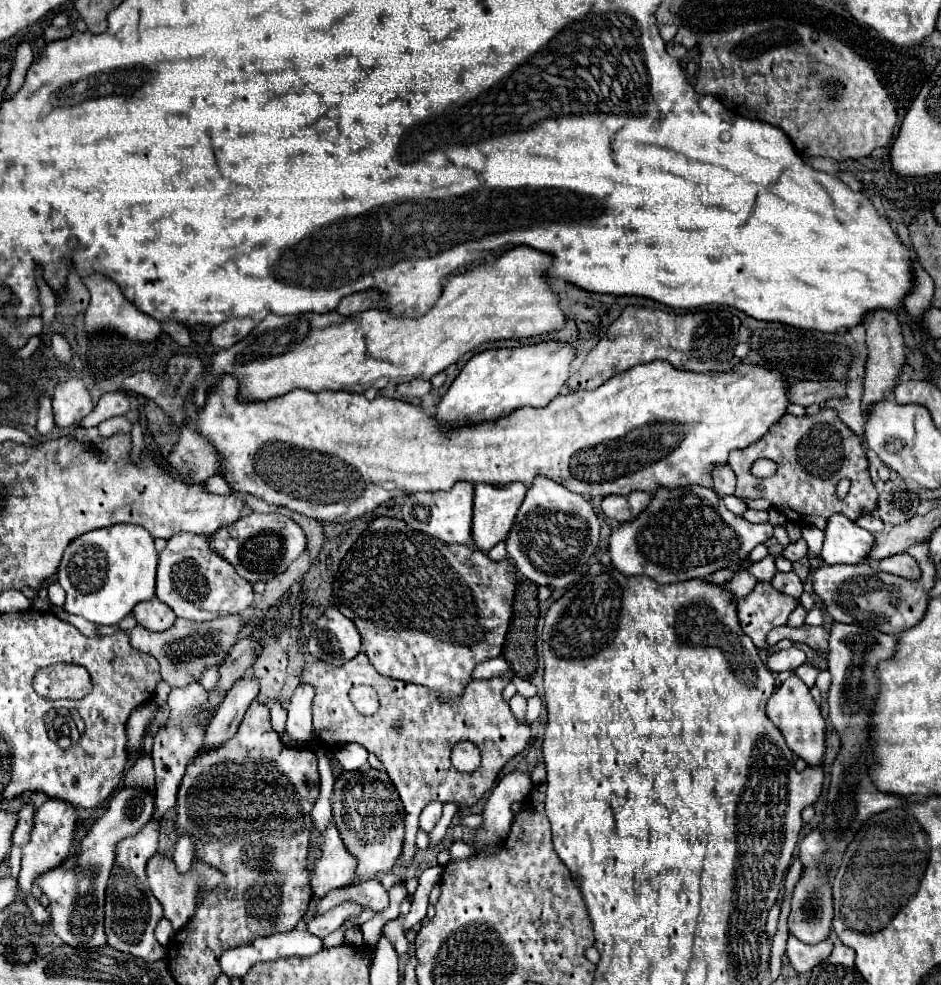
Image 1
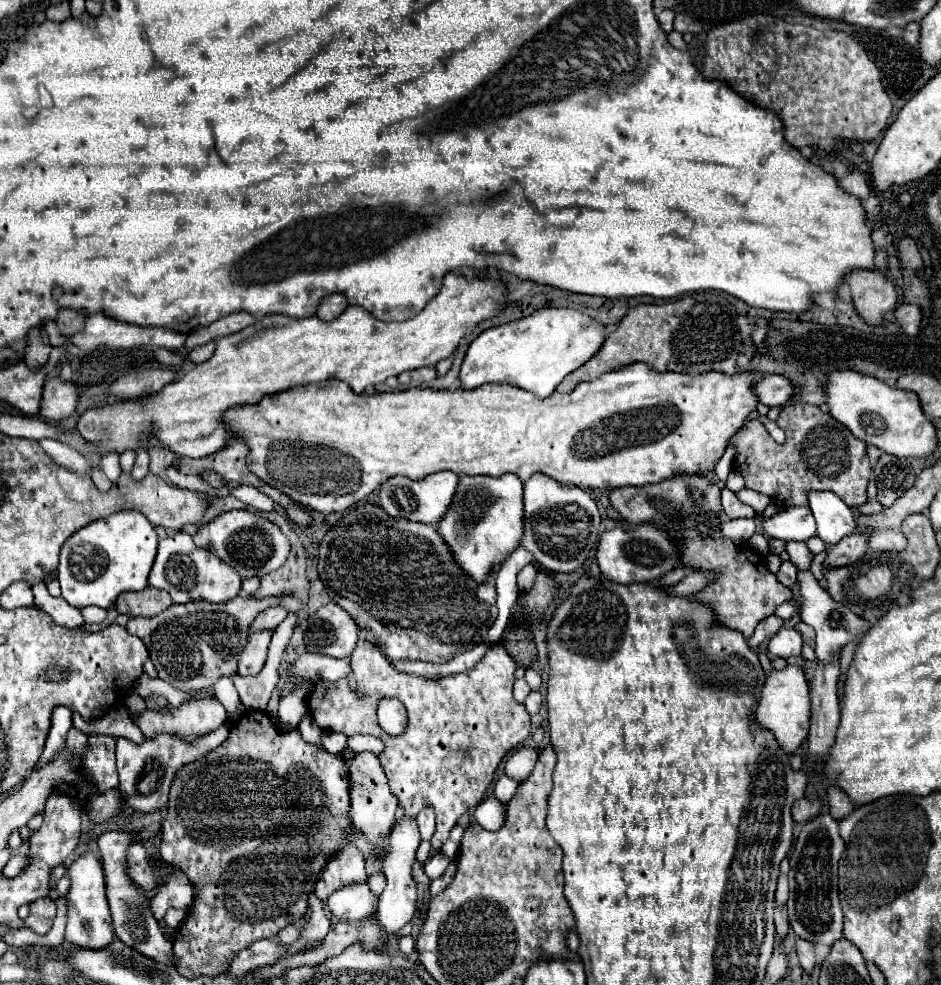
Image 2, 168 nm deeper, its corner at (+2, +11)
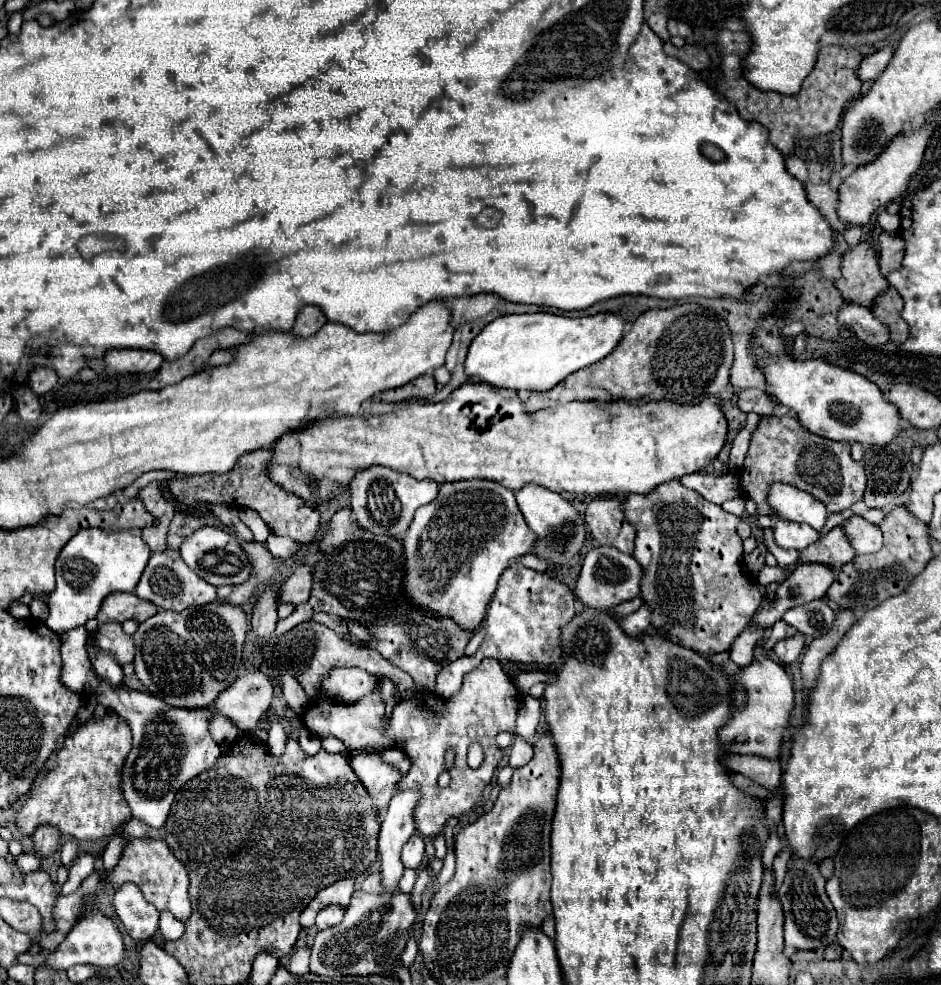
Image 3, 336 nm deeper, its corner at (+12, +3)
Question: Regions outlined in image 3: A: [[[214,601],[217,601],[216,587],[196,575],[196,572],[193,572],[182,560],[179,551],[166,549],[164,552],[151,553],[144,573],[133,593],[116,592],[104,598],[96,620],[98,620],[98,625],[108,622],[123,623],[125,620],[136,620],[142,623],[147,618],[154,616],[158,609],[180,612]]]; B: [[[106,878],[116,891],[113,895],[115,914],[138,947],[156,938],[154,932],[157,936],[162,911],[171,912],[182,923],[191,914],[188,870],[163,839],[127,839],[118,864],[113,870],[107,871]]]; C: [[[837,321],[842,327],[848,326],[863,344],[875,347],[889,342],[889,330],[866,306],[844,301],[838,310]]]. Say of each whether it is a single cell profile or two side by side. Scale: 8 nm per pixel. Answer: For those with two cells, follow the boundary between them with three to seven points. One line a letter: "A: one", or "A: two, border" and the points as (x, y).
A: two, border (133, 593), (140, 598), (147, 599), (159, 608)
B: two, border (116, 891), (125, 882), (133, 883), (143, 897), (160, 912)
C: one

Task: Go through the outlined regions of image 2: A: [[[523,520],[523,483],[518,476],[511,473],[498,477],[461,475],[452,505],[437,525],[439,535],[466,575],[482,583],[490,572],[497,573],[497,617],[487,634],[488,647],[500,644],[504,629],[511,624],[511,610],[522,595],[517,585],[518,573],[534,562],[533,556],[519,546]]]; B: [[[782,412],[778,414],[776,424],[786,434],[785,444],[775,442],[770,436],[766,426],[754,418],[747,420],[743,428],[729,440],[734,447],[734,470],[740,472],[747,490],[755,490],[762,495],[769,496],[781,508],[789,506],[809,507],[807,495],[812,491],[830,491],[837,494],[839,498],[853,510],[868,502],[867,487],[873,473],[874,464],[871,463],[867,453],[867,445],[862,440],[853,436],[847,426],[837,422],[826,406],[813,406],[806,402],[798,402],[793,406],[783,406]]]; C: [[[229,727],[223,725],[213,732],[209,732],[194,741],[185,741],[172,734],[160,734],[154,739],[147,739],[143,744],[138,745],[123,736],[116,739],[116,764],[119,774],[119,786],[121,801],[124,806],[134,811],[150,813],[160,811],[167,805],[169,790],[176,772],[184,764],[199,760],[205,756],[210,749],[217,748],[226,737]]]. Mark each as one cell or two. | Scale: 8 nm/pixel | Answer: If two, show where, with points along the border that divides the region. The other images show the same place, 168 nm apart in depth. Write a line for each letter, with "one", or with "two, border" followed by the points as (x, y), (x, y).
A: two, border (518, 544), (499, 564), (497, 571)
B: one
C: one

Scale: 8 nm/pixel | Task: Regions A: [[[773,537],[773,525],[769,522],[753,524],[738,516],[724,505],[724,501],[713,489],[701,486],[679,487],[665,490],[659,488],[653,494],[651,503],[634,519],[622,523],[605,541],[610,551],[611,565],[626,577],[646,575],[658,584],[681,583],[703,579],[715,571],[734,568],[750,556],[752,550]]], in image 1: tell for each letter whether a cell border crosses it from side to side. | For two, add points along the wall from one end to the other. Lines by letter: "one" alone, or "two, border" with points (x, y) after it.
A: one

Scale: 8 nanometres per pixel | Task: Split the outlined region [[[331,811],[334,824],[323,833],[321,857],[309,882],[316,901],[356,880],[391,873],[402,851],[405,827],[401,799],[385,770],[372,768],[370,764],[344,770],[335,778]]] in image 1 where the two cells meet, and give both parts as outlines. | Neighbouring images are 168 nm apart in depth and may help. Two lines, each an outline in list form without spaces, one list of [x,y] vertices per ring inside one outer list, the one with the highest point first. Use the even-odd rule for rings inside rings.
[[[370,764],[344,770],[335,778],[331,811],[342,842],[357,860],[357,880],[391,873],[401,856],[405,827],[401,799],[386,771],[372,768]]]
[[[335,824],[330,825],[323,833],[321,857],[310,877],[312,897],[322,900],[329,891],[352,885],[357,880],[356,869],[357,860],[342,842]]]

